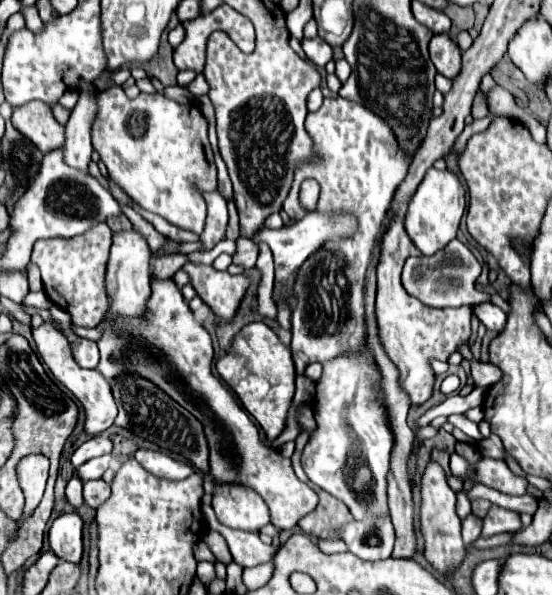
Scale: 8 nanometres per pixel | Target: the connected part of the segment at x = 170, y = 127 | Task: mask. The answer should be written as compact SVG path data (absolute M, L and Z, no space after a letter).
M114 86L114 88L110 88L110 90L106 90L106 92L102 92L102 94L98 96L98 116L96 116L94 124L92 124L92 146L94 146L94 150L98 150L102 162L106 164L108 176L110 176L136 204L140 204L140 206L142 206L144 210L148 210L148 212L154 212L154 214L166 218L170 224L174 224L174 226L178 226L178 228L182 228L182 230L190 230L190 232L194 232L194 234L202 234L202 230L204 230L204 220L206 220L206 202L204 202L204 198L198 194L198 190L216 192L216 188L218 188L218 178L216 164L214 163L214 154L208 138L208 122L206 122L206 118L202 116L202 112L200 112L198 106L194 106L194 104L178 104L178 102L174 102L174 100L164 98L162 94L140 94L136 100L130 100L130 98L126 98L126 94L124 94L122 88Z

